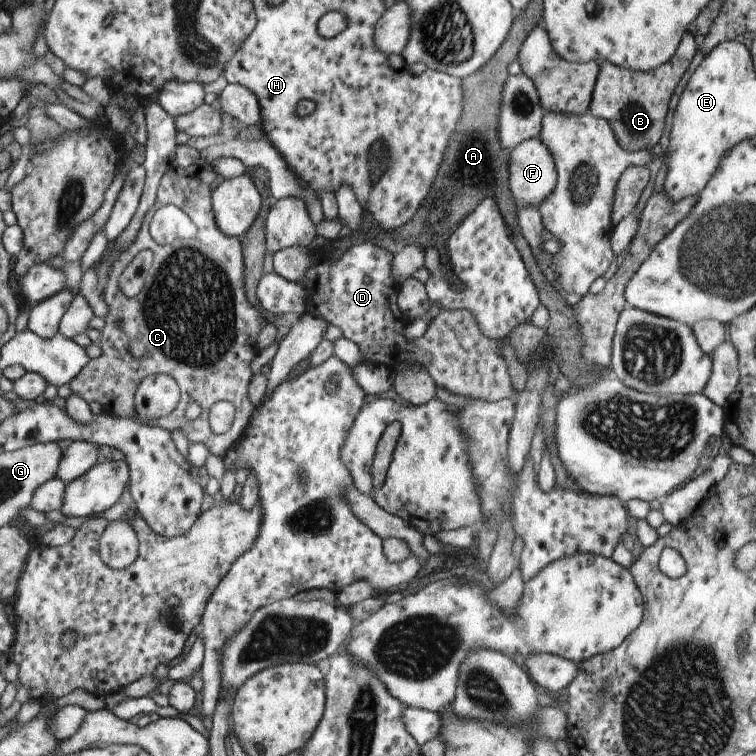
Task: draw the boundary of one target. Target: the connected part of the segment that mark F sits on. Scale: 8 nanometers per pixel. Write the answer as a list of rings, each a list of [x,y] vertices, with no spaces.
[[[537,136],[520,142],[510,150],[508,160],[508,190],[518,207],[535,207],[547,198],[556,183],[555,165],[551,153]]]

